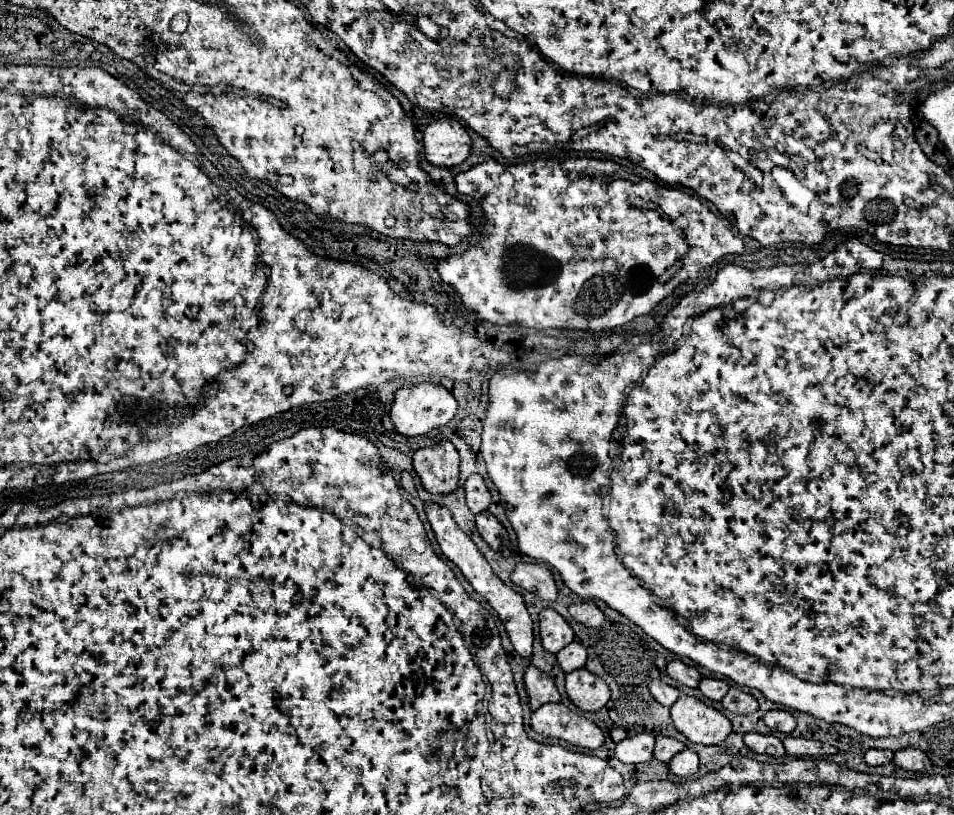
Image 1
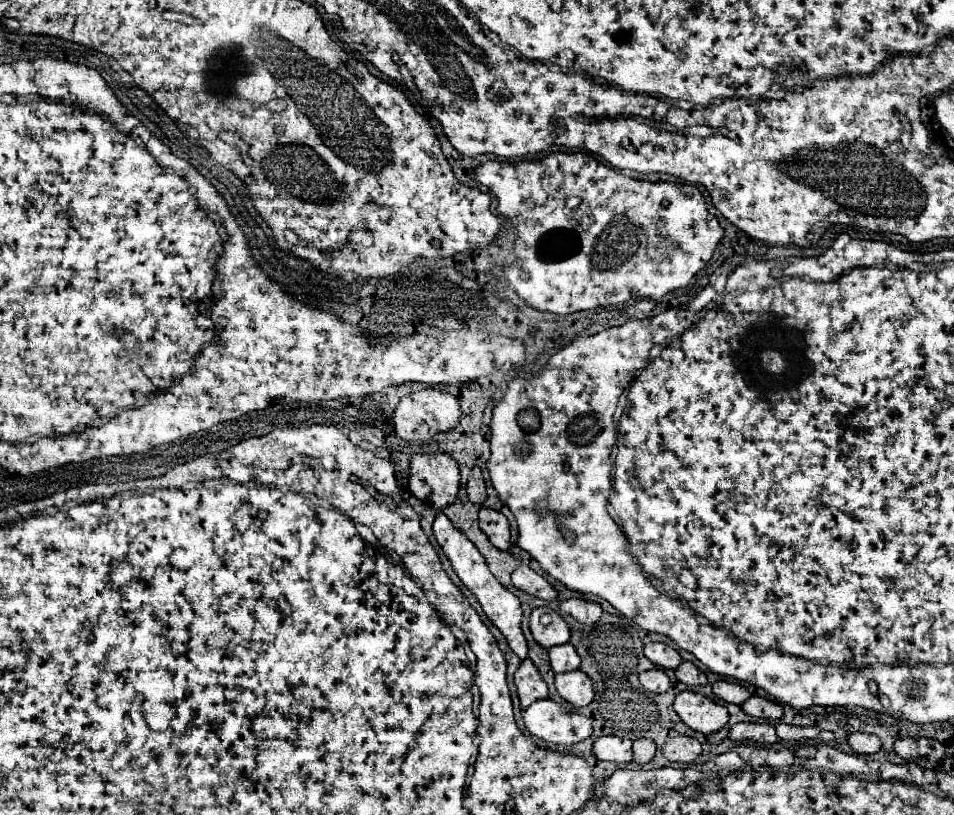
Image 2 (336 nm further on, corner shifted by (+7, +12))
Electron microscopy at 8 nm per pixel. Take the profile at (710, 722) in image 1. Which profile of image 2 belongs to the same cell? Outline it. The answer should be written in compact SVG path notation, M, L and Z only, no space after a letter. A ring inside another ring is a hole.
M681 692L675 696L675 712L679 714L679 718L693 730L703 732L703 734L711 734L721 730L727 720L729 720L729 712L725 706L717 704L715 700L697 694L697 692Z

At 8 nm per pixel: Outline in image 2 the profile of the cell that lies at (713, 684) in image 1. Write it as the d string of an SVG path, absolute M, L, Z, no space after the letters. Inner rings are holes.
M683 662L677 670L675 670L675 676L679 682L687 684L687 686L705 686L707 684L707 676L705 672L701 672L695 664L691 662Z

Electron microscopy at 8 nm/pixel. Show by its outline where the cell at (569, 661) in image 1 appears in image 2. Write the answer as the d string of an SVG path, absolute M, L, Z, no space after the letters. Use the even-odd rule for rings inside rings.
M561 644L561 646L553 646L547 650L549 652L549 660L551 660L551 670L555 674L561 672L571 672L579 668L579 654L575 652L573 644Z

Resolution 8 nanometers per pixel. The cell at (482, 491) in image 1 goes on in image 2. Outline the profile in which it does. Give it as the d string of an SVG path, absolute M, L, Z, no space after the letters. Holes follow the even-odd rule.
M473 468L469 482L467 482L467 496L471 502L475 504L483 504L487 498L487 490L485 490L485 480L481 474L481 468Z

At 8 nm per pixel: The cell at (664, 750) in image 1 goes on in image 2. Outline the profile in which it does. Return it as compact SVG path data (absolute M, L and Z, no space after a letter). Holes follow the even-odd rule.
M645 738L635 740L633 742L633 762L639 766L645 766L647 762L653 760L655 750L657 750L657 746L653 740L645 740Z

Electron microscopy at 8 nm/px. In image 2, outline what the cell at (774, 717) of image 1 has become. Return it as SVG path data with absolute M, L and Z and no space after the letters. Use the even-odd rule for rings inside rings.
M751 696L749 700L745 700L741 704L743 712L753 716L753 718L773 718L773 720L779 720L783 716L783 708L781 704L773 702L773 700L767 700L767 698L761 698L761 696Z

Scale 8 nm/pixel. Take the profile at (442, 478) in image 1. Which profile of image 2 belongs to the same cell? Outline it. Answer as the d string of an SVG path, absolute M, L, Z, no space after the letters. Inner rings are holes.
M413 454L409 490L423 504L443 510L457 500L461 476L449 454Z

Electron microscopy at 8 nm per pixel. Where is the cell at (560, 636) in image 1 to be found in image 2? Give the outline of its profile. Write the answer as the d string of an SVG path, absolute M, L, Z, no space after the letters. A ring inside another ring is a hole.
M535 608L531 612L529 628L533 632L533 638L543 646L559 646L569 642L569 626L567 622L551 608Z

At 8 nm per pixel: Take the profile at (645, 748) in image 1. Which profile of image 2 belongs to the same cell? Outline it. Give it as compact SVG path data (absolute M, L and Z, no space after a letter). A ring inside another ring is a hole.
M603 736L593 744L593 756L603 762L619 762L629 764L631 762L631 740L629 738L617 738L617 736Z

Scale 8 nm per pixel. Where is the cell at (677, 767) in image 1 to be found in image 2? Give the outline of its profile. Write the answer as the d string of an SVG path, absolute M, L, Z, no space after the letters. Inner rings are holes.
M675 736L663 746L663 754L671 762L693 764L697 760L697 756L701 754L701 744L695 738L689 738L689 736Z

